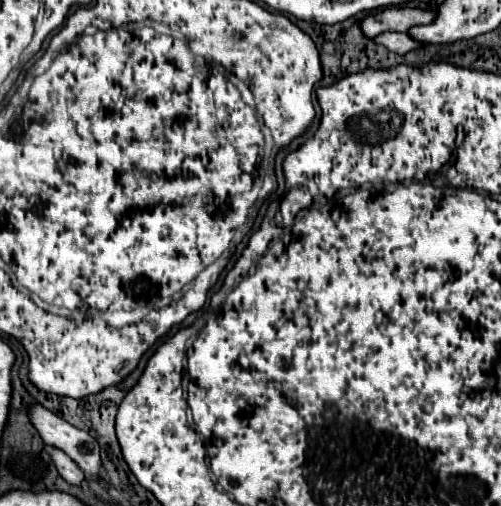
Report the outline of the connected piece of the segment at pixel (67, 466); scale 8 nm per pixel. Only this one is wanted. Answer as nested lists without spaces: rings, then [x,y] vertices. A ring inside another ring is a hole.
[[[47,446],[47,452],[55,458],[55,466],[57,466],[59,474],[63,476],[65,482],[69,482],[69,484],[73,484],[73,486],[81,486],[81,484],[85,482],[83,470],[79,470],[79,466],[77,466],[67,454],[63,454],[61,450],[51,448],[51,446]]]

